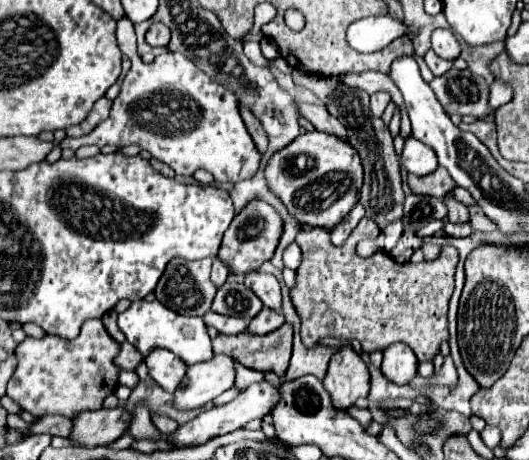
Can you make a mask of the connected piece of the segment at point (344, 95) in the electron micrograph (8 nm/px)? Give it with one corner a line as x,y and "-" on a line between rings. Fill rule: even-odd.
298,69
292,71
292,79
296,85
302,85
310,89
316,97
320,97
326,103
326,109
338,117
344,127
348,129
348,139
350,145
358,151
364,167
364,185
360,189
360,201
366,207
366,217
376,221
380,229
390,225
392,221
398,221
402,215
402,203
404,203
404,193
402,193
402,173
400,173
400,163
392,145
392,135
388,125
382,119
376,119
370,113
368,99
370,95
362,89
352,89
344,85
338,77
318,77
318,75
308,75

